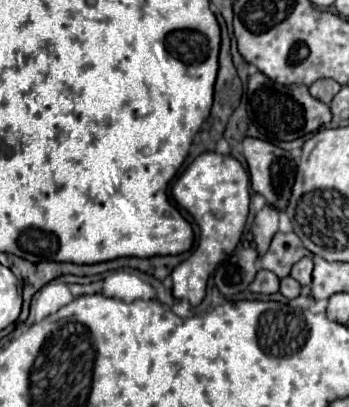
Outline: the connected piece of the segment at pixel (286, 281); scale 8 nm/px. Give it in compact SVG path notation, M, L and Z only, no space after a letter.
M286 276L280 280L280 292L286 298L296 298L296 296L300 296L300 284L292 276Z

